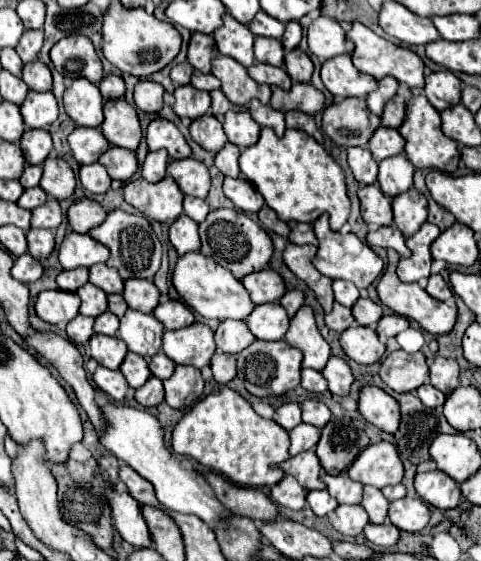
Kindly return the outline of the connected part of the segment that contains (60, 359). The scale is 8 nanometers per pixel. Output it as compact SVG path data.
M29 330L29 336L25 336L23 340L31 348L35 348L59 372L59 376L73 388L79 404L87 412L95 430L97 432L103 430L105 428L103 412L101 412L99 404L95 402L95 388L89 384L89 380L85 376L81 352L69 340L57 336L55 332Z

